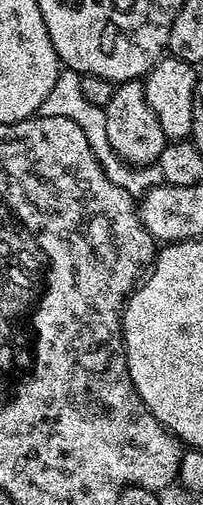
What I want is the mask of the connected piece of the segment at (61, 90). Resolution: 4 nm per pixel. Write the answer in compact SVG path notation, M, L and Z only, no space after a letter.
M64 68L60 70L57 82L53 85L53 89L49 91L45 101L41 103L38 114L45 117L66 117L73 120L84 130L85 139L89 142L89 147L93 150L93 155L101 165L101 169L105 170L105 175L109 181L117 185L118 188L125 189L126 192L136 197L141 197L149 188L153 188L156 184L163 182L163 174L158 164L144 164L135 166L126 163L119 154L109 144L105 130L105 109L86 99L83 91L81 91L82 76L78 71Z

